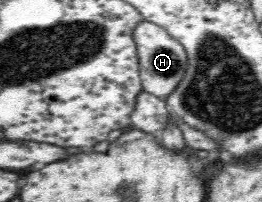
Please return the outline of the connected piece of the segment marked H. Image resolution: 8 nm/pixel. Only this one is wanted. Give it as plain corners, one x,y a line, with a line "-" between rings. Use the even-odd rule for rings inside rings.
142,18
132,29
136,48
136,57
140,65
140,77
143,89
152,95
166,99
172,93
186,73
187,53
162,26

